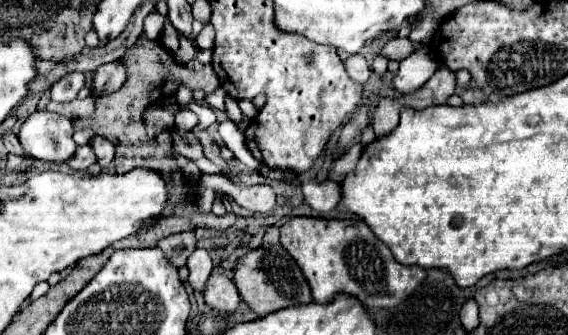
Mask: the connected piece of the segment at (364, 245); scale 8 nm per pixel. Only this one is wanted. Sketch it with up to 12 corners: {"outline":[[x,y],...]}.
{"outline":[[289,217],[281,245],[317,303],[391,309],[427,279],[363,221]]}

